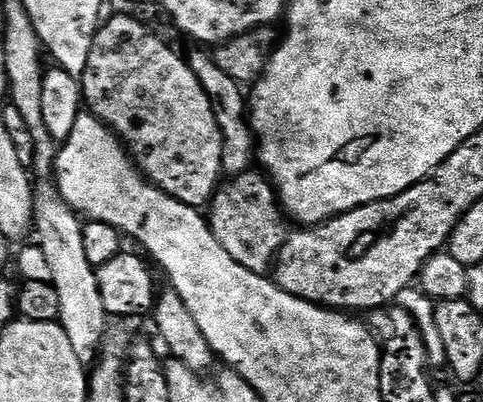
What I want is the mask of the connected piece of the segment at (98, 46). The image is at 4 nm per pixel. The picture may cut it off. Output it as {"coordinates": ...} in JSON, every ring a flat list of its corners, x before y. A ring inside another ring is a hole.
{"coordinates":[[114,16,99,27,88,55,87,68,80,77,85,107,107,124,130,153,138,171,164,194,199,210,214,199,223,179,224,138,216,123,214,103,204,94,200,78,149,28,134,16]]}

